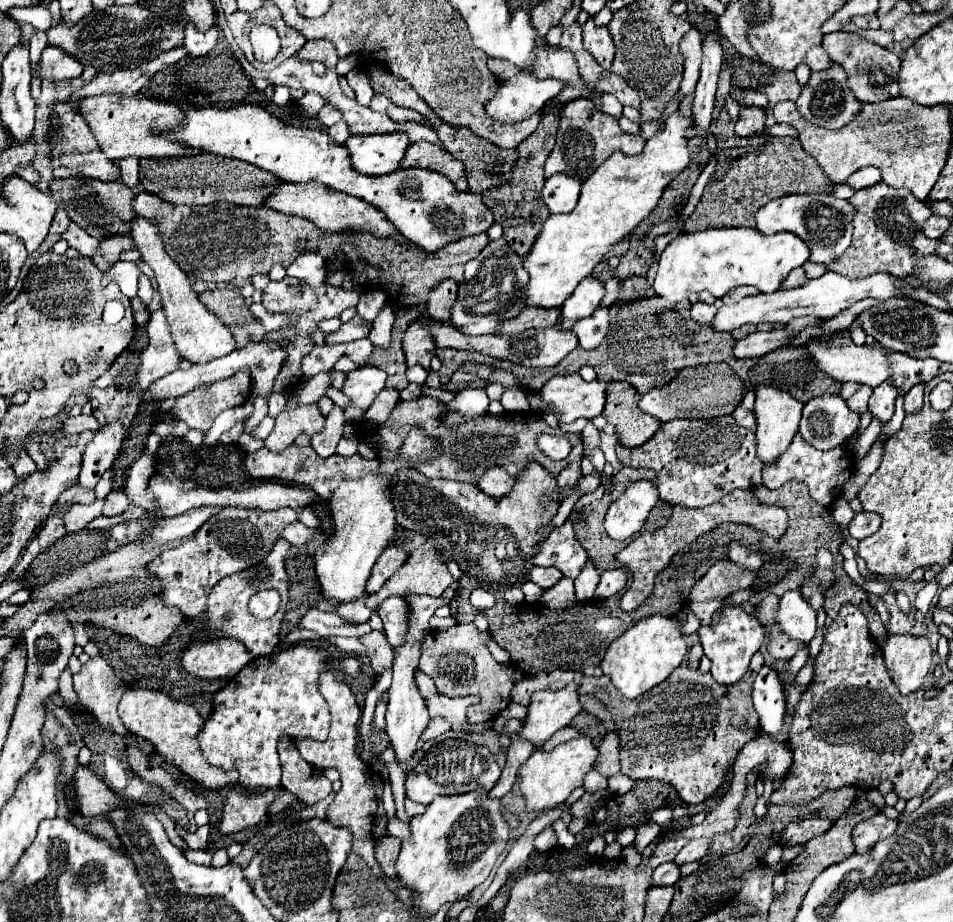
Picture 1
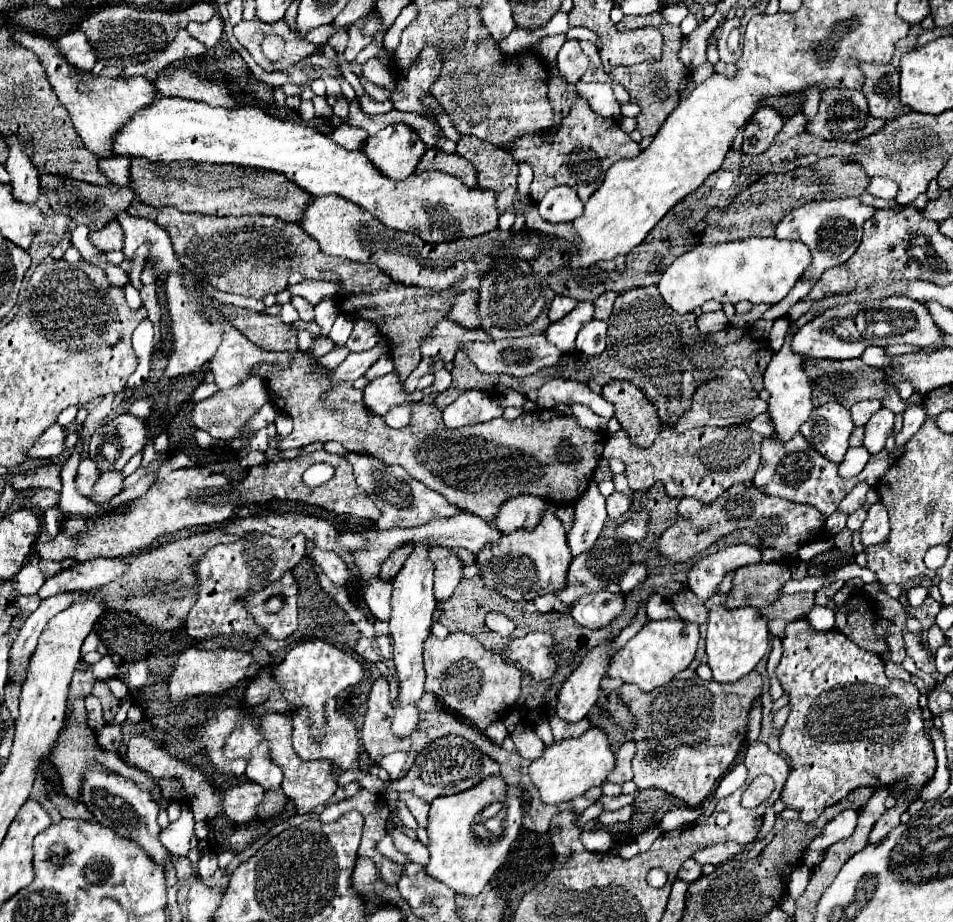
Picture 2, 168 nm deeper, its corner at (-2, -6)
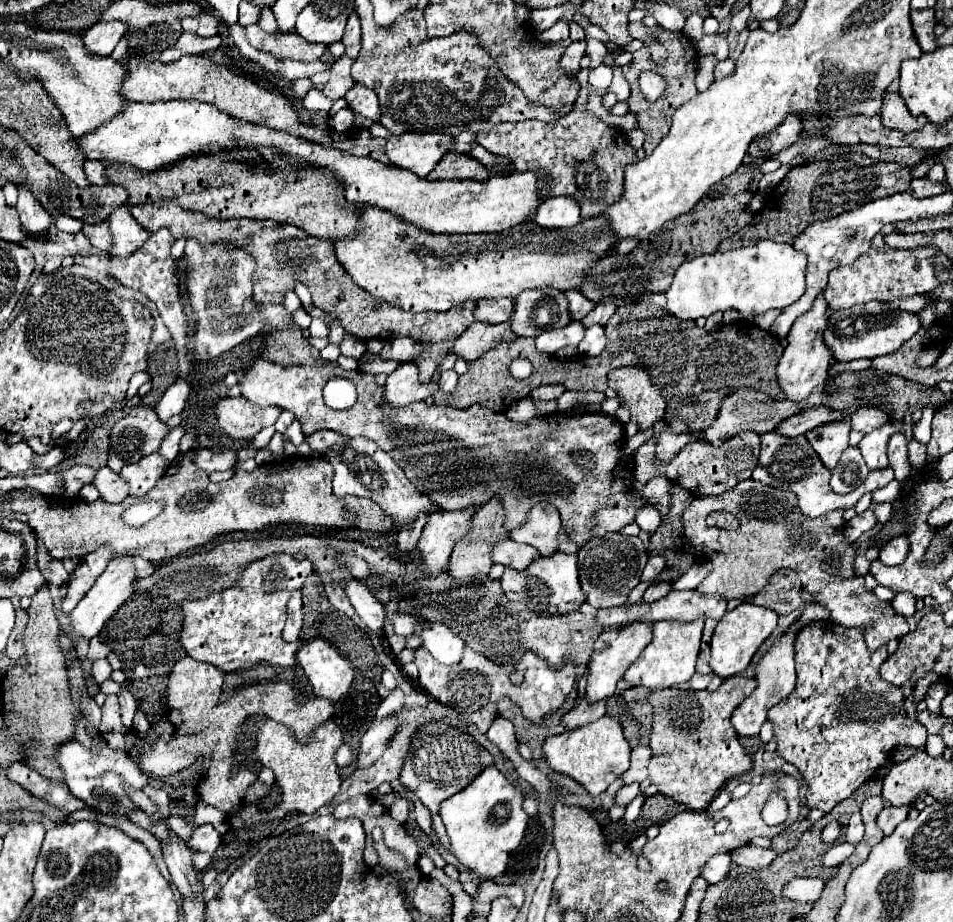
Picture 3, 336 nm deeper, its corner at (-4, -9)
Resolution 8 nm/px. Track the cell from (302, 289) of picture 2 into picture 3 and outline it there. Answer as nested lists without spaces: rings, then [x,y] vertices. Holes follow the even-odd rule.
[[[327,314],[327,318],[331,318],[331,322],[329,322],[329,326],[331,326],[331,332],[329,332],[329,340],[333,342],[333,344],[339,344],[341,342],[341,338],[343,338],[343,326],[339,324],[339,320],[335,318],[335,314]]]

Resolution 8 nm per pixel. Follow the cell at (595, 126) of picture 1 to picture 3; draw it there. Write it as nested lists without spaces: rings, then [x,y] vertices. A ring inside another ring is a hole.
[[[581,88],[573,110],[551,128],[539,120],[501,122],[489,132],[477,132],[475,138],[485,150],[509,158],[517,172],[537,174],[539,184],[545,184],[543,200],[555,196],[573,196],[581,206],[583,218],[595,218],[603,214],[607,204],[619,200],[627,158],[629,164],[637,160],[637,150],[627,144],[623,132],[587,112],[589,94],[591,92],[587,88]]]

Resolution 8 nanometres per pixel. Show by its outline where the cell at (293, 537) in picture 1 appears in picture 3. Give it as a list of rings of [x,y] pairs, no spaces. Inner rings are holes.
[[[347,578],[345,580],[345,596],[351,602],[351,606],[355,608],[355,612],[359,614],[359,618],[379,636],[383,634],[383,624],[385,624],[385,612],[383,612],[383,604],[377,602],[367,588],[363,588],[363,584],[359,584],[355,578]]]

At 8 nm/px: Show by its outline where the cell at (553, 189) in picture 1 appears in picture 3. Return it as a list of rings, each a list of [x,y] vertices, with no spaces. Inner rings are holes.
[[[555,196],[539,204],[535,222],[543,228],[567,228],[581,222],[579,204],[571,196]]]

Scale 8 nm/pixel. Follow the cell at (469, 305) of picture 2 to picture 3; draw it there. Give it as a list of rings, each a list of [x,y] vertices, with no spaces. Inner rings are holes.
[[[499,298],[499,300],[479,300],[479,304],[473,310],[475,320],[485,322],[485,324],[501,324],[507,322],[511,312],[513,312],[513,302],[509,298]]]

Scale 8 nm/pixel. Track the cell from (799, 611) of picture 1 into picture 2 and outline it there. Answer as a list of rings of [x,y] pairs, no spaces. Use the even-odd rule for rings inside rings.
[[[813,607],[805,617],[815,631],[831,631],[835,627],[835,611],[831,607]]]

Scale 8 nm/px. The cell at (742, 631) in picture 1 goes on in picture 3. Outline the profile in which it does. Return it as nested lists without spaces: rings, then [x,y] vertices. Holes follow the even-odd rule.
[[[739,604],[737,608],[725,612],[725,616],[719,620],[713,640],[711,640],[711,660],[709,666],[713,672],[721,678],[731,678],[741,674],[749,664],[753,654],[759,650],[759,646],[769,638],[769,634],[777,628],[777,612],[767,610],[763,606],[755,604]]]

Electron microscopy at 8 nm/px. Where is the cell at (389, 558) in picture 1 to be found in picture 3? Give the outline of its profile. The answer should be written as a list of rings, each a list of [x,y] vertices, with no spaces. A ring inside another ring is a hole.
[[[427,514],[419,516],[419,520],[415,520],[415,524],[413,524],[411,528],[403,528],[403,530],[397,532],[397,548],[399,548],[401,552],[411,552],[411,550],[415,550],[417,540],[419,540],[419,536],[421,536],[421,530],[423,530],[425,522],[427,522]]]

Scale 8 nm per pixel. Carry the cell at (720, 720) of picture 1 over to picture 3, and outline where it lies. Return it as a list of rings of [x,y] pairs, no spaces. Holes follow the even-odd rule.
[[[733,676],[723,680],[715,692],[663,688],[649,694],[647,702],[653,706],[649,748],[653,756],[647,772],[659,794],[701,812],[729,778],[751,770],[751,758],[739,744],[739,736],[731,724],[731,714],[733,708],[751,696],[755,688],[757,680]]]

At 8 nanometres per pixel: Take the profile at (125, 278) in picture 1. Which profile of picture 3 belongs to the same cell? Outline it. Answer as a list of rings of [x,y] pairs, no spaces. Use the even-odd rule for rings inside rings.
[[[57,216],[55,218],[55,224],[60,231],[65,231],[70,234],[77,234],[81,232],[84,226],[84,222],[77,220],[77,218],[71,218],[71,216]]]

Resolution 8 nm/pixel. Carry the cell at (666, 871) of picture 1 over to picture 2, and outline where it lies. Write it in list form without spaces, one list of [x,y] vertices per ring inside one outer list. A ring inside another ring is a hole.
[[[687,859],[687,861],[683,863],[681,871],[679,871],[679,879],[687,881],[687,883],[693,883],[695,879],[701,877],[701,869],[703,869],[703,867],[701,867],[695,859]]]

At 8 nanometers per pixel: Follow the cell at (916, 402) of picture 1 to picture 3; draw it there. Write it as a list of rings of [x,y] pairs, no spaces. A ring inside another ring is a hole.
[[[899,432],[889,440],[889,466],[895,470],[895,478],[903,482],[911,474],[911,464],[907,458],[907,436]]]

